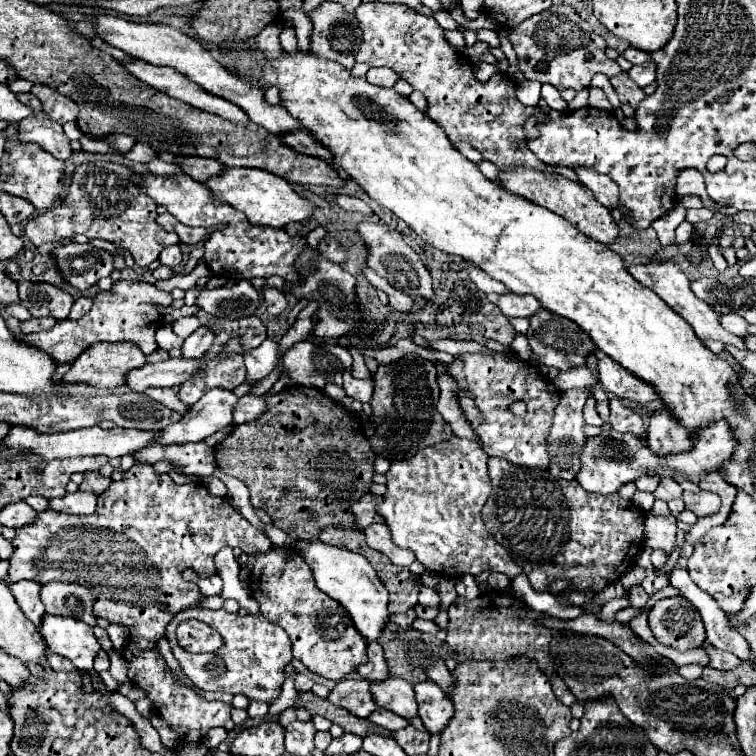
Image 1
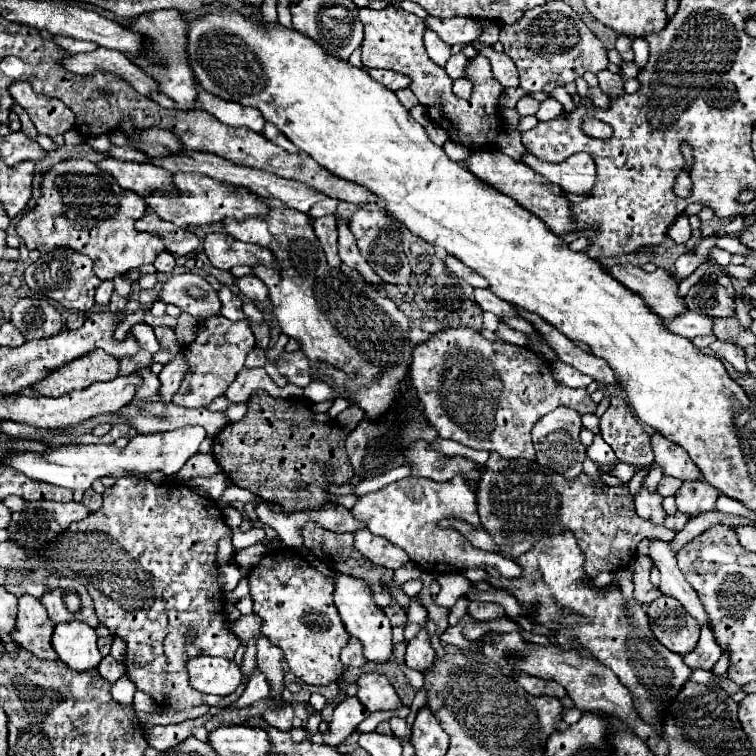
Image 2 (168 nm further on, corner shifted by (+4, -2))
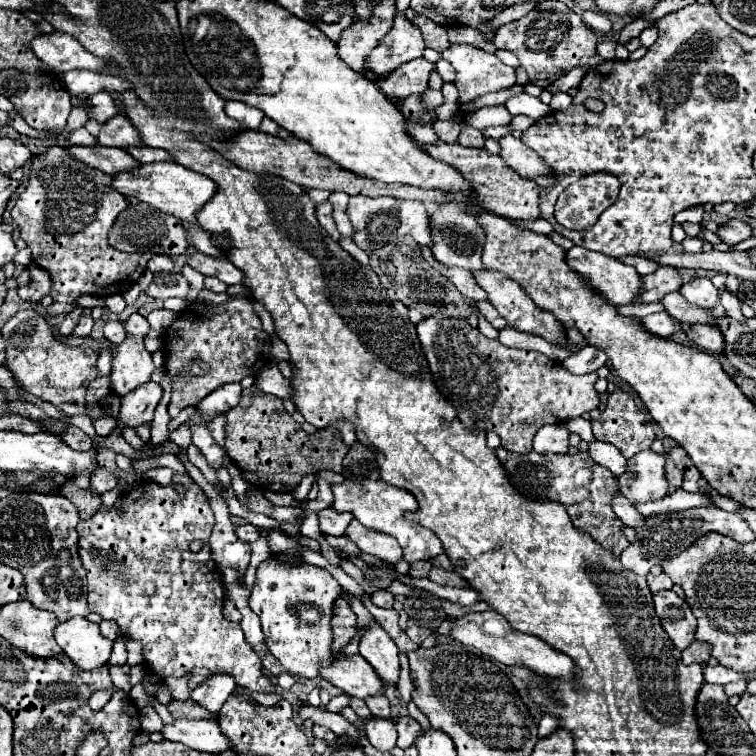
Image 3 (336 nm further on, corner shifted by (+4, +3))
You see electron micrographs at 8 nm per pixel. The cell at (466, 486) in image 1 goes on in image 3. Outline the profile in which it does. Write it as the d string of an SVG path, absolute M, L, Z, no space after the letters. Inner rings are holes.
M382 479L362 481L362 483L356 483L356 481L332 483L330 489L334 493L334 501L332 501L334 511L352 513L364 527L388 533L394 539L398 539L398 543L402 547L402 553L404 553L404 559L408 563L414 563L414 561L420 561L420 559L432 559L432 557L442 553L442 543L430 529L424 529L422 525L416 525L414 521L406 519L406 511L416 511L418 509L418 503L416 503L414 495L408 493L406 489L398 489L394 485L388 485Z

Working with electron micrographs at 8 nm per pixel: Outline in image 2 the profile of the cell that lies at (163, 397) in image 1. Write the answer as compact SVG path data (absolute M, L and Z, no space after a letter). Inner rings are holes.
M150 368L138 370L138 374L144 378L144 382L136 388L136 398L152 398L160 392L160 380Z

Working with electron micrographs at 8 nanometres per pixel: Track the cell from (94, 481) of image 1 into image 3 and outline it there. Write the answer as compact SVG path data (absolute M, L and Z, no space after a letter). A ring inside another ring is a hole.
M68 481L62 487L62 493L76 505L80 519L90 519L100 509L100 505L102 505L100 495L94 495L92 491L82 491L72 481Z

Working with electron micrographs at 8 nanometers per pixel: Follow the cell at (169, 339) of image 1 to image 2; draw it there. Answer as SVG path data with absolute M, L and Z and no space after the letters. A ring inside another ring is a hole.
M134 324L130 330L132 330L132 334L136 336L140 348L144 348L144 350L148 350L148 352L152 352L152 354L160 350L160 342L158 342L152 326L148 326L148 324Z

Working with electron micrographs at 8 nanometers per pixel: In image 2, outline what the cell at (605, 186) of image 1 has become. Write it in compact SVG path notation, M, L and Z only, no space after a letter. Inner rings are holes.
M586 152L574 154L572 158L558 164L542 162L532 154L526 154L524 164L528 164L534 172L542 174L548 182L558 184L560 188L564 188L564 192L570 194L588 196L588 192L592 192L596 184L596 166L592 156L588 156Z

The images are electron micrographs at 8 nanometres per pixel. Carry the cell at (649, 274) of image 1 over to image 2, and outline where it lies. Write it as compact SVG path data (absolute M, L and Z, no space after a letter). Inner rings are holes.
M616 264L608 272L632 292L644 296L646 306L664 320L672 320L672 316L688 310L684 298L678 294L678 284L672 280L672 272L666 268L644 272L634 264Z

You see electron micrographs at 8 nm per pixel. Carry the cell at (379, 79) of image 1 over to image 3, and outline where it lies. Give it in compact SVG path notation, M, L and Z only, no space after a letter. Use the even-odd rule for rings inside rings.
M424 57L412 59L404 65L400 65L396 71L392 71L390 77L376 81L376 85L388 97L406 99L412 93L424 93L428 89L428 79L434 69L436 69L436 65Z

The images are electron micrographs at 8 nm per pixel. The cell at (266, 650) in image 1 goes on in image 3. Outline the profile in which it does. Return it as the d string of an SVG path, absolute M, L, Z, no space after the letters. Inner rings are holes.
M214 675L206 683L196 687L190 693L190 699L196 701L198 705L202 705L204 709L208 709L216 717L234 687L236 687L236 683L230 675Z

